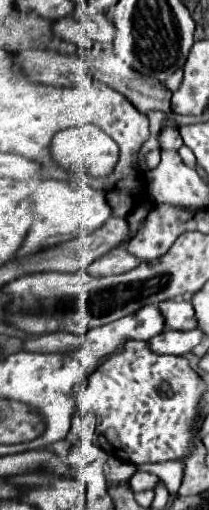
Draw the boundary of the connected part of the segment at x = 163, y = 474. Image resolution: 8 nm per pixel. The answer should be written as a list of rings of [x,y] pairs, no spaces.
[[[170,460],[170,462],[142,464],[137,466],[137,471],[155,474],[166,484],[170,494],[176,494],[178,486],[182,482],[182,468],[184,468],[184,464],[180,460]]]

